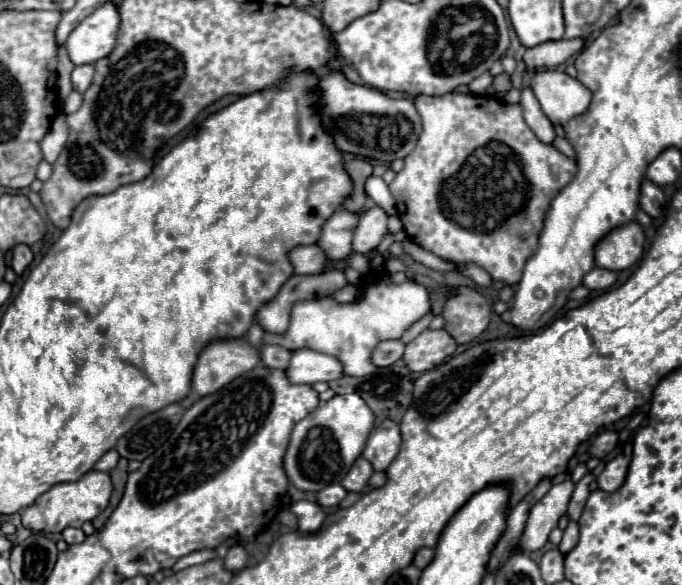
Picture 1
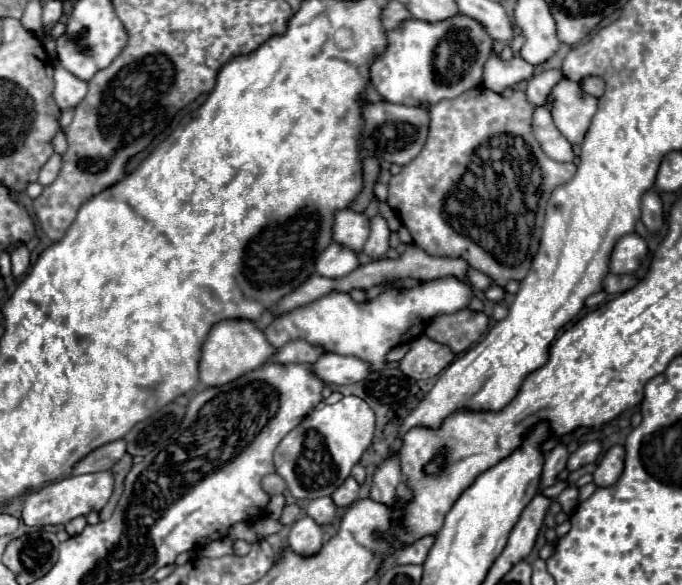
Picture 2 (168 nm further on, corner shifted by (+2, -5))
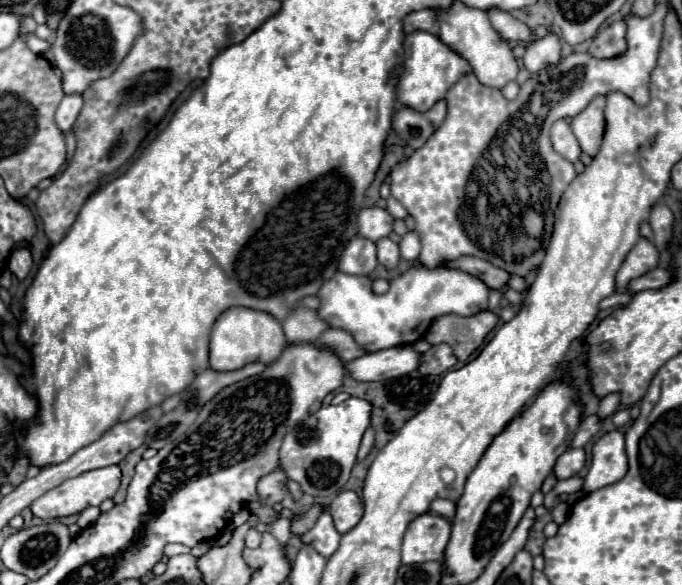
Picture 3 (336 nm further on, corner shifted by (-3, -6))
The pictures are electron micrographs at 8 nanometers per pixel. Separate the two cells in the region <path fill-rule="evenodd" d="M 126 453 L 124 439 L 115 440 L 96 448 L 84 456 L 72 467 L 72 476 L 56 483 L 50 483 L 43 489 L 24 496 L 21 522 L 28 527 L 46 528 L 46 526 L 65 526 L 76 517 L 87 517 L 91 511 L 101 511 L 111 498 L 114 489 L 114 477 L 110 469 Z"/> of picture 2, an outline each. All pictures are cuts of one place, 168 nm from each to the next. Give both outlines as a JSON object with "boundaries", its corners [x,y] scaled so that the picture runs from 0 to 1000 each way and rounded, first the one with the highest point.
{"boundaries":[[[[182,750],[152,759],[151,764],[141,766],[139,771],[133,771],[130,778],[116,786],[116,791],[106,798],[106,812],[161,805],[183,774],[185,757]]],[[[161,805],[97,815],[35,848],[31,892],[56,904],[67,899],[94,901],[111,884],[128,884],[133,874],[147,875],[163,851],[166,836],[167,815]]]]}

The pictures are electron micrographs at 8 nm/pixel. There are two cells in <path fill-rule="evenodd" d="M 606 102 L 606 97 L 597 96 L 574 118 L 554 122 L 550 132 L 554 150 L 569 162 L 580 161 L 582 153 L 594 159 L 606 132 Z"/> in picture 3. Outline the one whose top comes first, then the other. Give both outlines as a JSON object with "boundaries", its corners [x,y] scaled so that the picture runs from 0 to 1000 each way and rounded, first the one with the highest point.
{"boundaries":[[[[875,164],[856,190],[833,205],[853,262],[870,272],[880,258],[889,226],[889,174],[889,166]]],[[[823,203],[812,209],[806,226],[809,250],[823,267],[834,277],[850,275],[853,255],[839,227],[839,217],[831,203]]]]}

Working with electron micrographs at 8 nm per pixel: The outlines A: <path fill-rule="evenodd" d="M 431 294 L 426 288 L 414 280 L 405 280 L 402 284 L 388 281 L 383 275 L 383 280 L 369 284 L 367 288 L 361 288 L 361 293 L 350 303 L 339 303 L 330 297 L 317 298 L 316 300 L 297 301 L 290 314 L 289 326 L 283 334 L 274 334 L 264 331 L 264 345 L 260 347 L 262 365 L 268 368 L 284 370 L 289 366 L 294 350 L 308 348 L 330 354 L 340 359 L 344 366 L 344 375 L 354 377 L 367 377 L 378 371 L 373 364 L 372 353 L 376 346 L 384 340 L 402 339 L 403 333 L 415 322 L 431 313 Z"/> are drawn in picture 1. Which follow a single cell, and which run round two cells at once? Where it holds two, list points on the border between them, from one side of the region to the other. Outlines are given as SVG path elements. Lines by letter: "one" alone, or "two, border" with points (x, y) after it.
A: two, border (264, 344), (275, 343), (283, 345), (292, 351)

